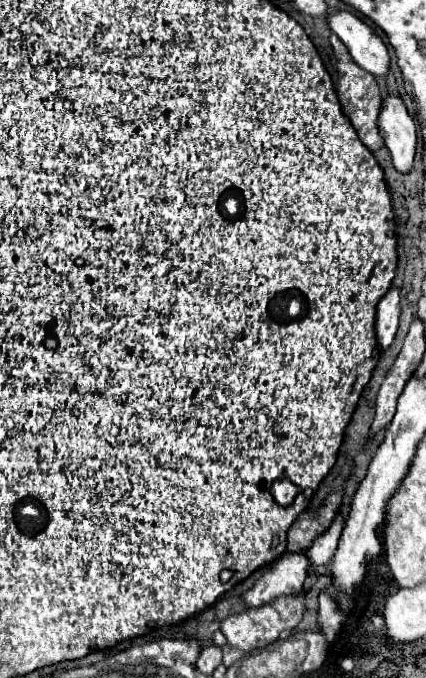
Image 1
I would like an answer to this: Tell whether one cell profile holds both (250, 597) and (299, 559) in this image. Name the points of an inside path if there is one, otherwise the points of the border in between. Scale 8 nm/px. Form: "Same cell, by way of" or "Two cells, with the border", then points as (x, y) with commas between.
Same cell, by way of (256, 591)

